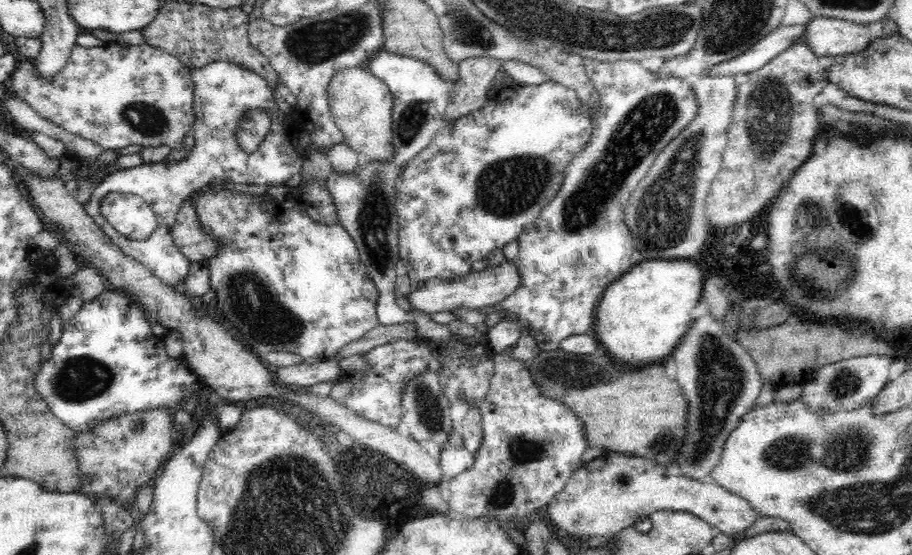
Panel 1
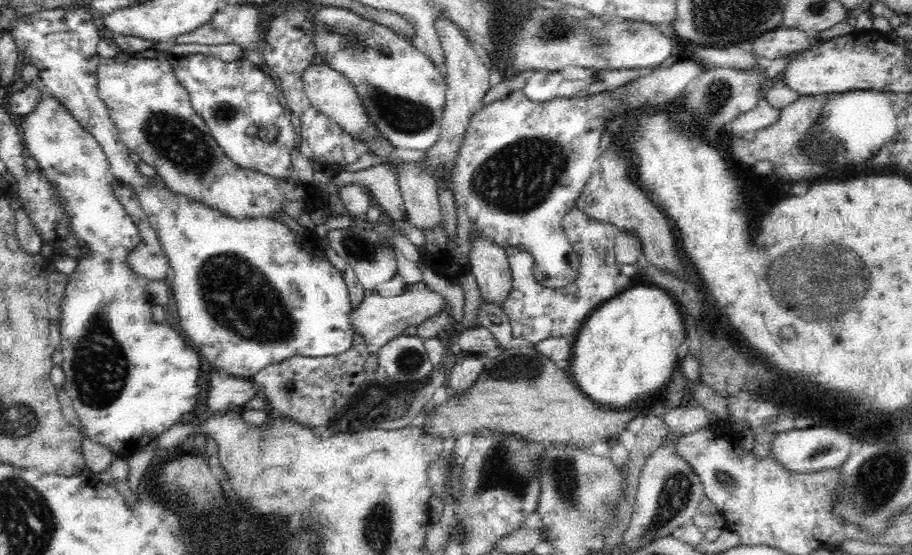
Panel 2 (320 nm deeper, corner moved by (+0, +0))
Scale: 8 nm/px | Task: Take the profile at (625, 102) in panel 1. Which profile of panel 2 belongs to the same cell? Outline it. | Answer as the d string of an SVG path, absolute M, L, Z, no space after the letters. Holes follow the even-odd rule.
M573 207L563 218L563 229L580 259L578 277L568 286L542 286L534 277L533 255L521 248L505 247L512 272L512 288L501 307L510 319L513 336L523 336L533 344L550 337L577 335L594 309L619 294L614 286L620 270L614 252L617 228L609 222L594 220L586 212Z

